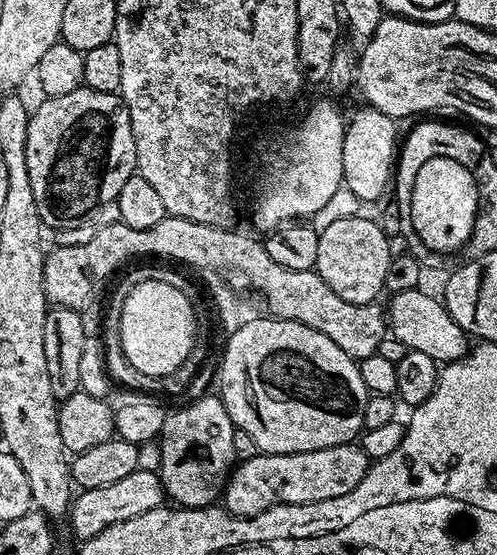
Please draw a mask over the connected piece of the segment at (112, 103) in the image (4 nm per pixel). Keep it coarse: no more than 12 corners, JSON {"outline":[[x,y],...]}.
{"outline":[[81,86],[29,116],[42,227],[75,228],[137,169],[120,93]]}

